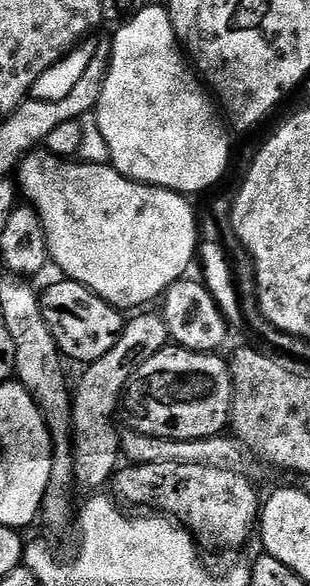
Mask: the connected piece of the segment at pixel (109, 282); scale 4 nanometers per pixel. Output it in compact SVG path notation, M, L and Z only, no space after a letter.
M34 151L22 158L20 168L16 173L16 184L20 190L21 196L25 198L29 204L40 215L40 223L44 223L44 235L48 239L48 251L50 252L50 260L56 266L59 265L63 269L65 276L71 281L80 283L84 287L88 287L99 297L104 299L108 304L113 305L119 311L127 311L126 309L137 310L139 307L146 307L149 301L156 302L163 296L170 285L176 284L177 281L183 280L187 276L186 273L190 269L190 264L195 264L196 254L200 244L200 221L196 216L194 218L194 209L189 205L187 198L181 193L174 193L170 189L161 189L155 185L145 185L139 181L133 181L125 177L123 173L119 173L113 165L90 165L87 161L81 159L63 159L54 157L45 151Z

